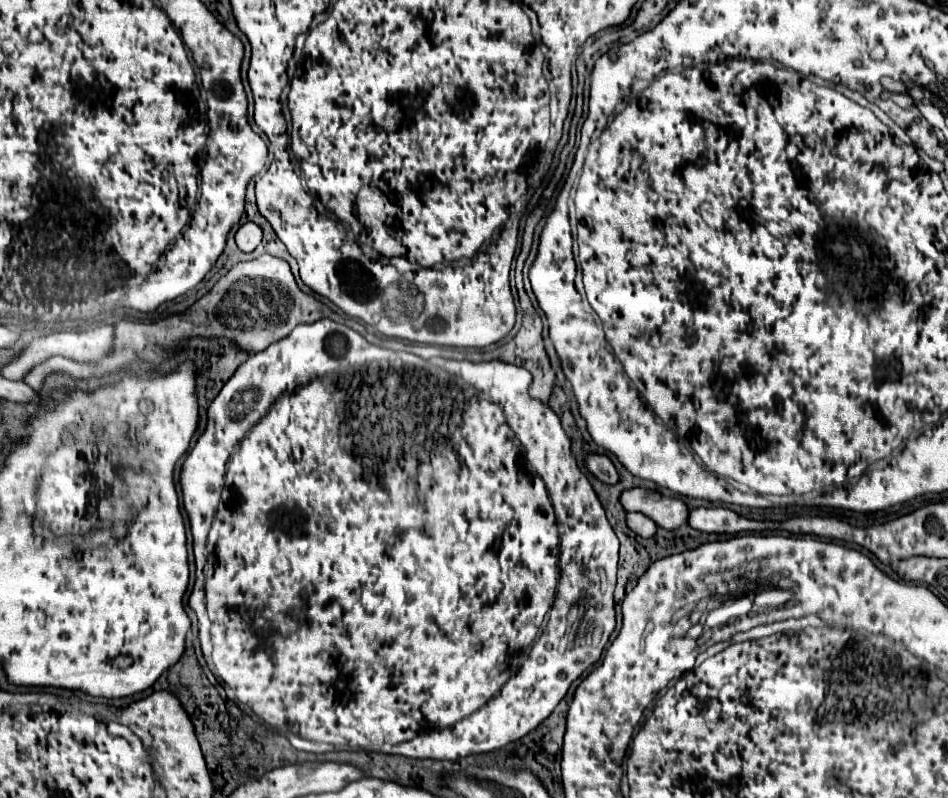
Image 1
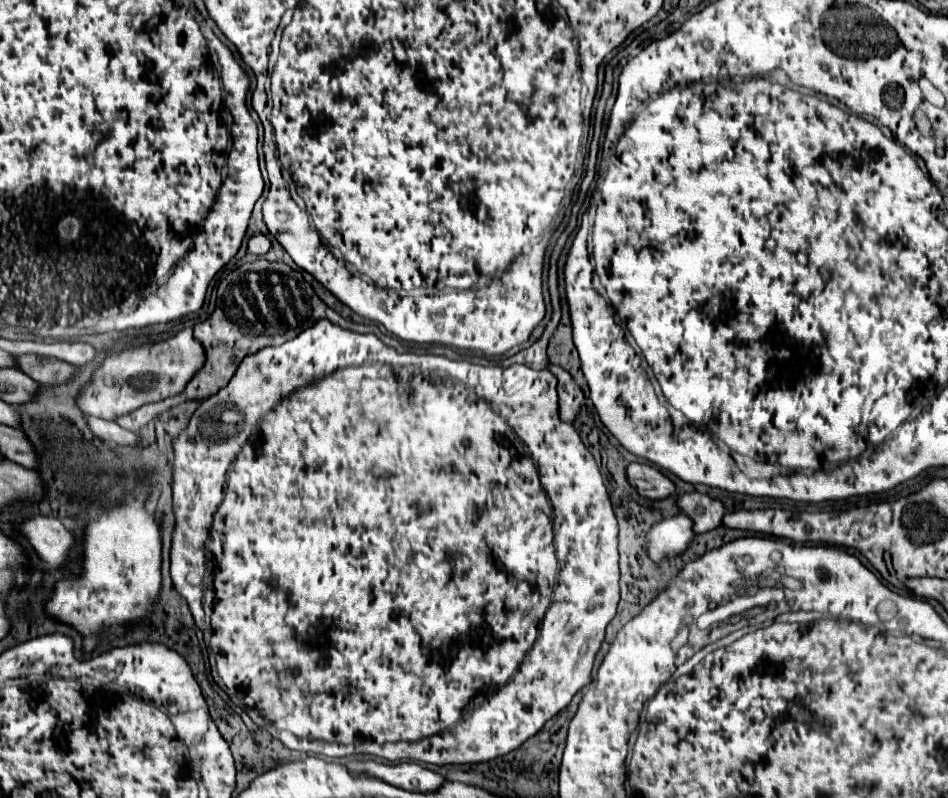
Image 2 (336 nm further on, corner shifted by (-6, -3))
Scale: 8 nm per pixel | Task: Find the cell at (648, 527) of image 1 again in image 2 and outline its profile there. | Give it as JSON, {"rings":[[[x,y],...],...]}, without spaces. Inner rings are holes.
{"rings":[[[684,513],[666,517],[648,535],[648,555],[656,563],[664,557],[674,557],[686,549],[692,537],[692,521]]]}

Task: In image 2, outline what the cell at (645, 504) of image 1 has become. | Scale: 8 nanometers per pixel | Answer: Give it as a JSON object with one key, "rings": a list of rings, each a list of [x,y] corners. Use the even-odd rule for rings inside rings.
{"rings":[[[700,493],[678,495],[676,503],[680,511],[692,519],[694,533],[706,533],[710,529],[716,529],[722,523],[722,515],[726,513],[720,501],[710,499],[708,495],[700,495]]]}

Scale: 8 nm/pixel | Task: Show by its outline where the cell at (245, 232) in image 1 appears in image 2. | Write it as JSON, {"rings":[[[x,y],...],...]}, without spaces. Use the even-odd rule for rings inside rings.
{"rings":[[[256,233],[256,235],[250,237],[250,241],[248,241],[248,251],[250,251],[250,253],[254,253],[254,255],[264,255],[268,249],[270,249],[270,241],[268,241],[266,235]]]}

